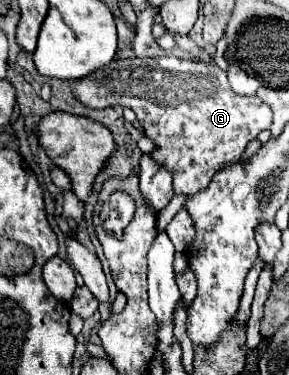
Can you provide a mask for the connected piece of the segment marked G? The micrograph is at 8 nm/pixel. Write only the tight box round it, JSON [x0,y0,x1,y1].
[72,57,272,195]

